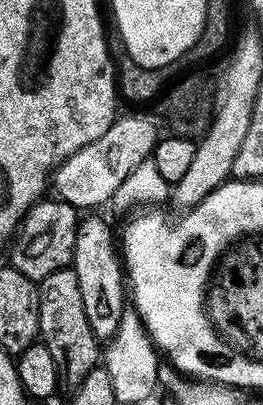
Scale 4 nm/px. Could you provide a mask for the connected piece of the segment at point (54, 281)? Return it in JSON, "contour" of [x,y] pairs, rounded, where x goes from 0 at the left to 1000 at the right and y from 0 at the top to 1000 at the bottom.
{"contour":[[[278,659],[232,662],[183,686],[141,694],[152,746],[152,840],[194,869],[198,891],[240,951],[293,953],[319,943],[335,914],[376,906],[380,844],[350,825],[335,775],[319,775],[319,746],[304,736],[304,696]]]}

